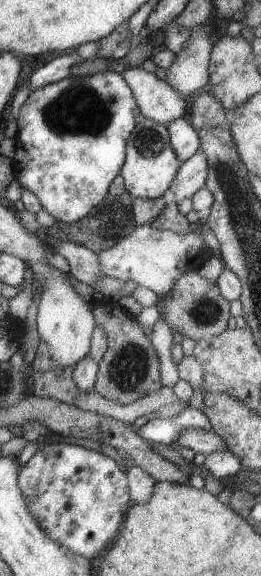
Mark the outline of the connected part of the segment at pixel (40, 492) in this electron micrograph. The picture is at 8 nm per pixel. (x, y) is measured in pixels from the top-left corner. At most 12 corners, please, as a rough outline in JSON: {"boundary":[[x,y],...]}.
{"boundary":[[45,444],[19,486],[41,529],[93,559],[131,509],[96,447]]}

